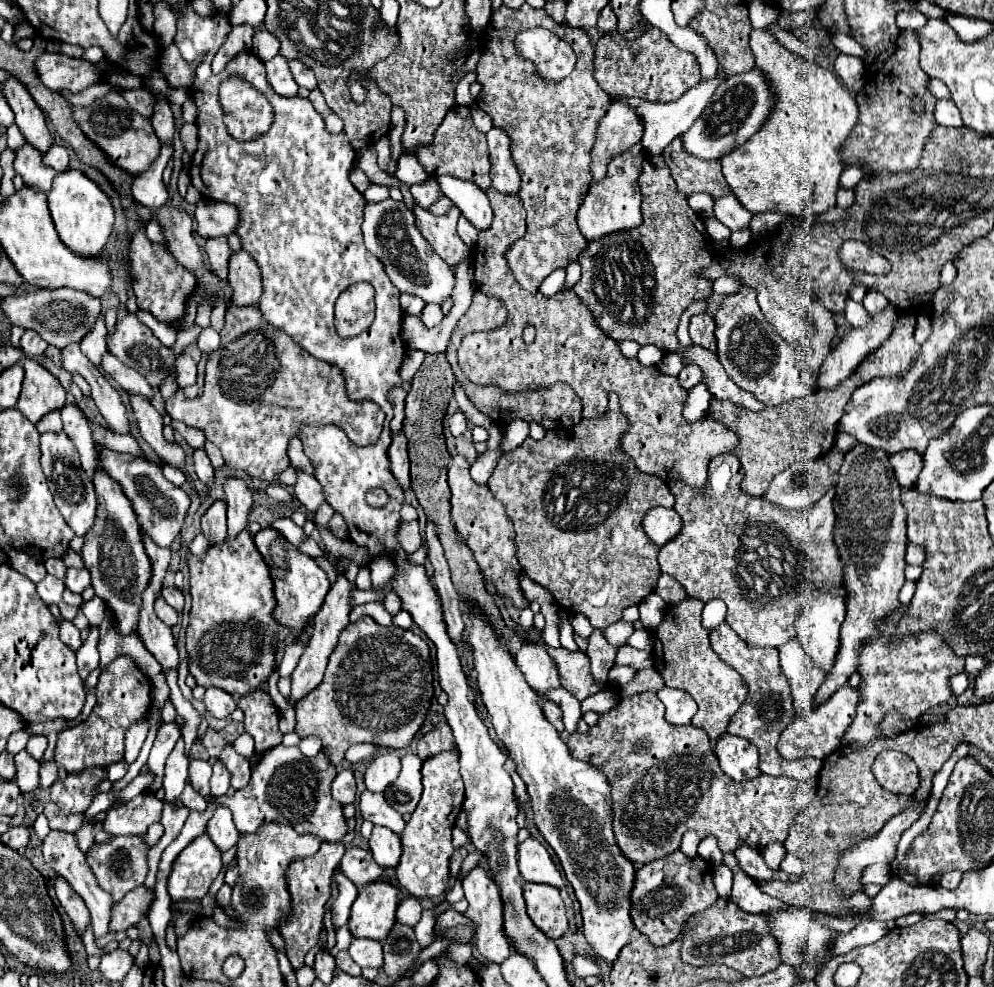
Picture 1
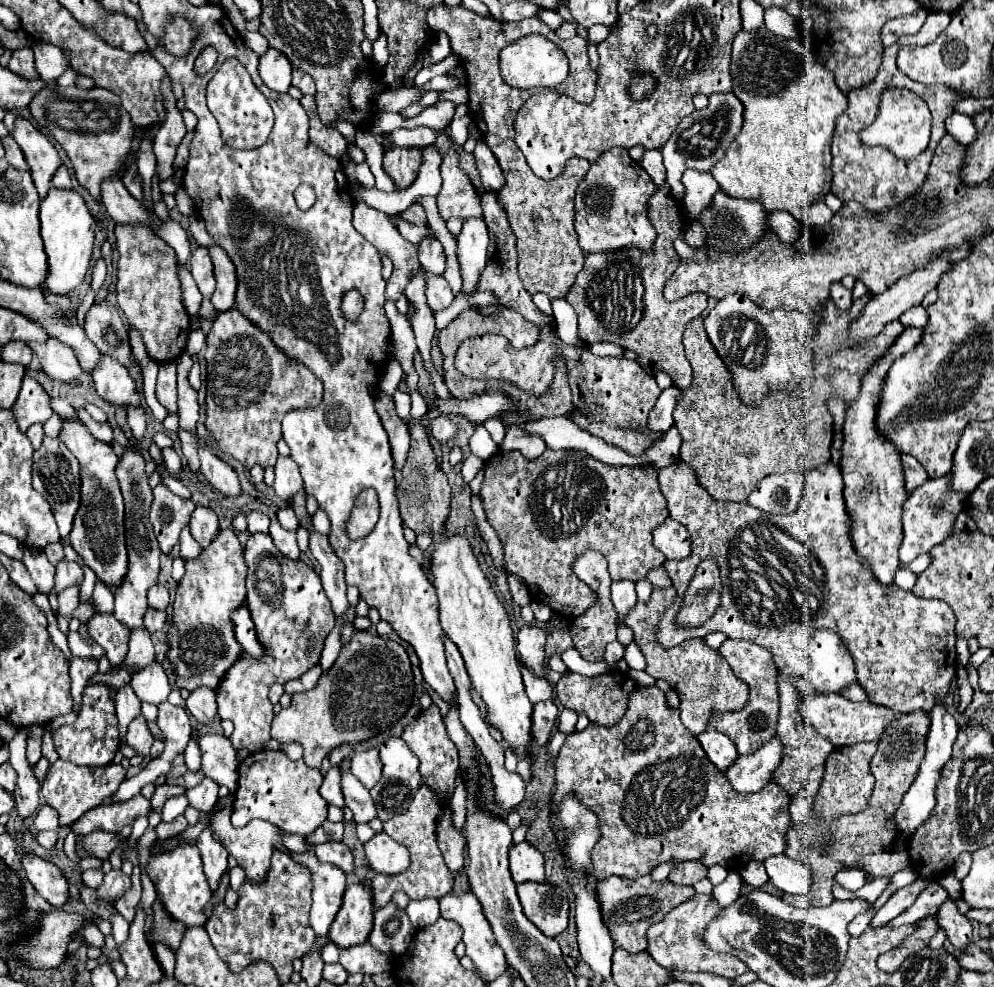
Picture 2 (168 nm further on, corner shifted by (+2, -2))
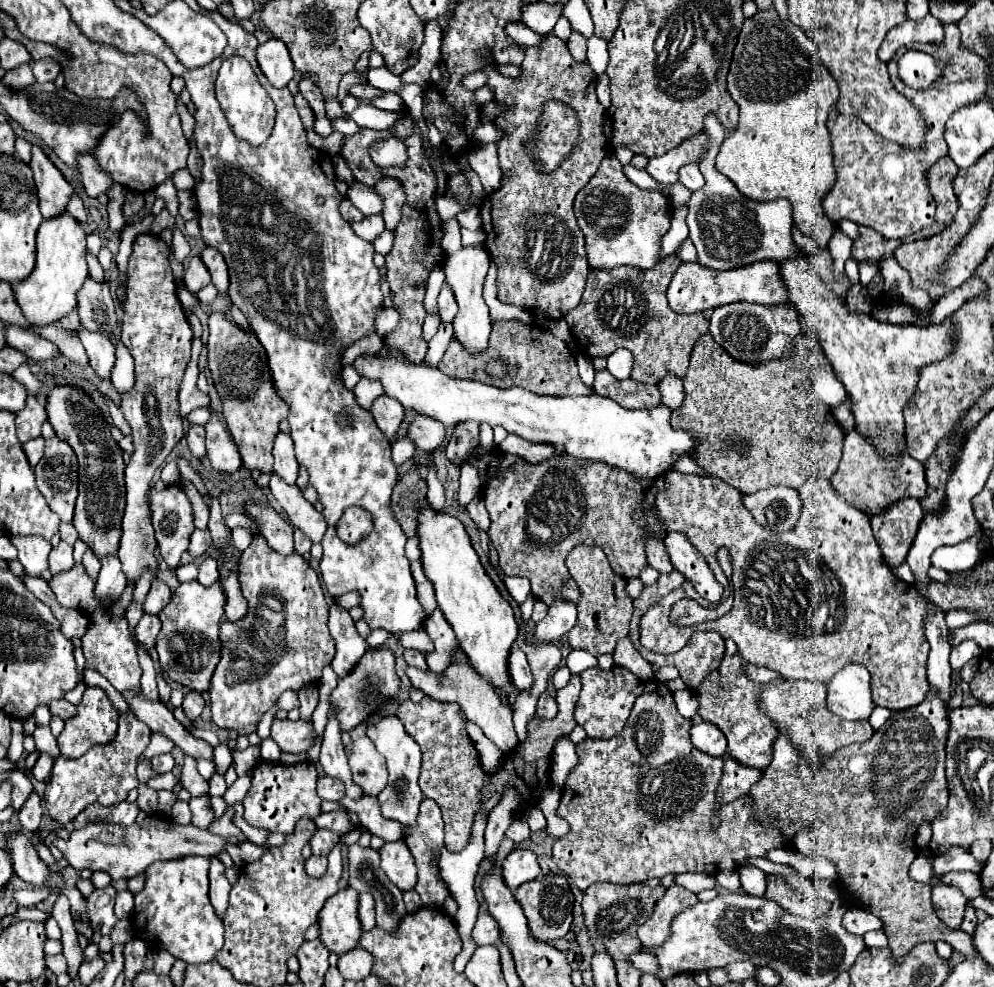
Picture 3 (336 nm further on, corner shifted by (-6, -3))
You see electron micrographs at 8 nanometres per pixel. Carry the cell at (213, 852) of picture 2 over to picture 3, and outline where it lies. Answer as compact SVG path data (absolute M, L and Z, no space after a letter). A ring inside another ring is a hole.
M211 859L211 869L209 869L209 901L215 909L215 915L219 919L223 919L225 911L227 911L227 899L229 899L229 891L231 885L227 881L227 877L223 875L225 867L221 861Z

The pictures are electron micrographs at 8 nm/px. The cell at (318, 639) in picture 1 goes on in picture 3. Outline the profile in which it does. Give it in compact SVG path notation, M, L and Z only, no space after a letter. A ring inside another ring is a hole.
M309 685L309 687L301 689L301 691L299 691L299 701L301 701L301 707L299 707L301 719L303 719L303 721L311 721L311 713L313 713L313 709L317 707L317 701L319 701L317 687L315 687L315 685Z

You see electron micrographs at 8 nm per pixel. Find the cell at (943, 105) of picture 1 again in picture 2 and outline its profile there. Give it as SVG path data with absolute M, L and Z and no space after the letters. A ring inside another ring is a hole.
M953 112L947 120L945 120L945 128L951 136L955 136L957 142L961 144L971 144L975 138L977 138L977 132L975 132L975 124L973 124L973 118L965 116L965 114L959 114L959 112Z

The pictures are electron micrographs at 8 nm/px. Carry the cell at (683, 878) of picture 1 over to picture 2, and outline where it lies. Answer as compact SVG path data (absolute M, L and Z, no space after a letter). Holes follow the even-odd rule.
M645 874L635 880L623 876L609 876L597 884L597 892L603 904L603 918L611 928L611 936L615 936L615 944L633 954L647 950L647 930L653 924L663 920L667 912L671 912L671 908L695 896L693 886L679 886L673 884L669 878L655 882L651 874Z

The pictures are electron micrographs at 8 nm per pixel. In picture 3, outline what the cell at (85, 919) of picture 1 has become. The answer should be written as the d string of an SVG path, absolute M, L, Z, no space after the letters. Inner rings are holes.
M7 833L7 847L13 861L13 871L25 883L43 887L45 877L49 875L47 865L39 859L33 843L23 833Z

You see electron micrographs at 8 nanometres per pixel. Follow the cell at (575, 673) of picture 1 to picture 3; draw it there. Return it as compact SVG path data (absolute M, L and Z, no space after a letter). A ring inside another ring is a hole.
M619 666L611 667L608 671L601 671L599 667L585 669L581 673L581 685L581 695L575 705L575 721L587 731L587 737L593 739L615 737L623 729L637 695L641 695L645 687L645 683L639 681L629 669Z

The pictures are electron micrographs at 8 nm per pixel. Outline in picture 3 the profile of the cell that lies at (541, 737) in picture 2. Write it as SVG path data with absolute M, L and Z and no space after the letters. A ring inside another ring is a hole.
M541 693L539 701L537 701L537 717L551 719L551 717L555 717L555 713L557 713L555 699L551 695L547 695L547 693Z

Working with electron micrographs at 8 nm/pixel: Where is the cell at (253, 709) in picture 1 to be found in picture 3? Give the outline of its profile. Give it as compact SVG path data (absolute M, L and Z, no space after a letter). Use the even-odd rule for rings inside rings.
M255 535L239 559L239 583L241 593L247 599L247 615L239 621L225 619L221 623L221 661L213 671L207 695L211 719L217 727L233 729L239 735L249 735L257 729L261 715L277 703L283 691L299 691L305 685L315 685L321 679L321 669L329 665L331 657L335 655L335 641L327 629L329 607L325 603L323 589L319 585L317 573L309 567L305 557L297 553L283 557L267 547L263 537Z

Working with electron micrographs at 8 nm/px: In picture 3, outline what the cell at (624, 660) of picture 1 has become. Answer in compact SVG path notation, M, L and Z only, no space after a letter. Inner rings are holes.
M571 651L569 657L567 657L567 661L565 661L565 665L569 667L571 675L579 675L587 667L595 667L597 659L591 653L587 653L587 651Z

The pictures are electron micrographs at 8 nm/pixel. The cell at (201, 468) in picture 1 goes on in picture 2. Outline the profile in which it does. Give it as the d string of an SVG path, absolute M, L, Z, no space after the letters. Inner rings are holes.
M181 432L179 434L179 438L181 438L181 448L183 448L183 454L185 454L185 458L189 460L189 468L191 468L191 472L199 472L199 454L197 454L197 450L199 450L199 442L197 442L197 438L193 436L193 434L189 434L189 432Z

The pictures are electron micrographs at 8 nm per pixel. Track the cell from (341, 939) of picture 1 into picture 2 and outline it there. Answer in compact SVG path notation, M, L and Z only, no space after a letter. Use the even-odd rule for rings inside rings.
M327 942L325 946L323 946L323 962L325 964L329 964L329 962L337 962L339 960L339 952L341 952L341 948L335 944L335 942Z

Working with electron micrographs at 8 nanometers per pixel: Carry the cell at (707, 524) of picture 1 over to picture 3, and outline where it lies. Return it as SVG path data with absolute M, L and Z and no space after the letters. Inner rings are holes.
M671 471L659 477L655 485L655 507L659 521L663 523L667 533L683 533L705 555L709 567L717 573L717 549L729 549L735 567L735 603L733 609L721 619L708 621L703 625L675 627L669 623L669 609L673 607L673 603L685 597L695 599L695 591L685 581L677 591L671 591L655 605L651 605L641 617L639 633L641 645L645 649L663 655L677 653L689 641L693 631L717 631L723 639L733 639L737 643L739 655L747 663L767 667L787 679L829 681L845 665L859 663L871 673L873 701L879 707L899 711L923 701L929 689L925 673L929 643L923 637L925 601L919 597L919 593L915 593L913 585L909 587L907 583L895 581L895 577L891 577L891 569L883 561L879 545L873 537L869 517L851 507L843 497L839 497L835 489L831 489L831 483L827 479L809 477L809 481L799 487L803 507L799 523L791 533L771 533L769 529L755 525L755 521L751 521L751 513L747 513L741 501L741 493L735 487L723 483L719 477L697 477Z

